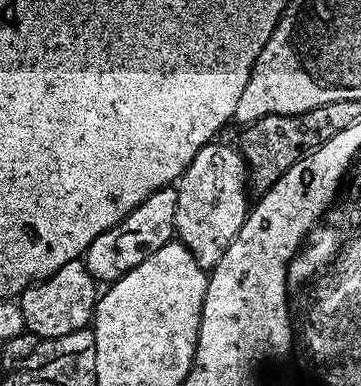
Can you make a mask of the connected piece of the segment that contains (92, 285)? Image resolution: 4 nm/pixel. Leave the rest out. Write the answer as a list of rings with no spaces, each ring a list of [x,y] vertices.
[[[84,260],[70,261],[61,267],[51,277],[41,282],[36,282],[21,293],[18,302],[25,318],[26,330],[33,333],[40,340],[51,340],[61,338],[63,335],[72,334],[73,331],[86,328],[94,318],[95,304],[98,301],[99,289],[97,282],[89,275],[86,262]]]

